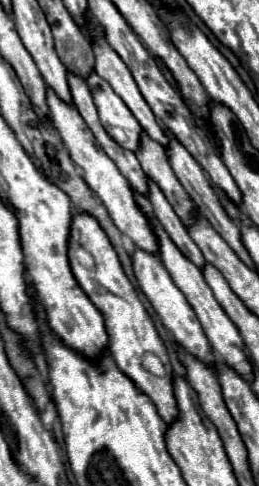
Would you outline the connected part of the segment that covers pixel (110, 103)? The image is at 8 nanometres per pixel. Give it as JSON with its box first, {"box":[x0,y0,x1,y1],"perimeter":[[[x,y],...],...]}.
{"box":[87,72,143,152],"perimeter":[[[95,72],[87,78],[87,86],[93,94],[95,106],[99,110],[99,118],[107,134],[123,148],[137,152],[141,146],[143,128],[127,108],[127,104],[115,94],[115,90]]]}

